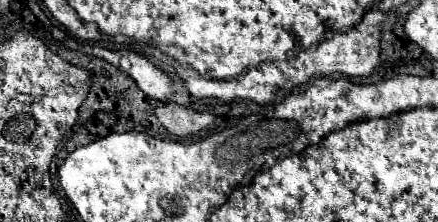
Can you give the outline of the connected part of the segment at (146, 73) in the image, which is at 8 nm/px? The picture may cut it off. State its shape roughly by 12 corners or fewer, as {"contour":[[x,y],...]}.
{"contour":[[129,52],[129,76],[157,100],[171,94],[171,80],[147,58]]}

